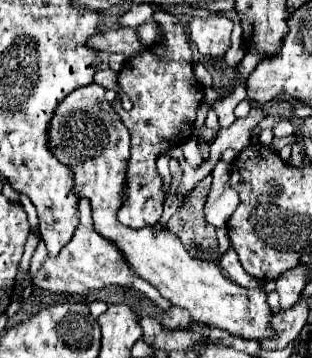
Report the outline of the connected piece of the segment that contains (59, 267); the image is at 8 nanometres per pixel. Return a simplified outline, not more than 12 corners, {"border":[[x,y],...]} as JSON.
{"border":[[89,200],[79,226],[33,286],[81,294],[133,286],[162,310],[172,307],[95,230]]}

